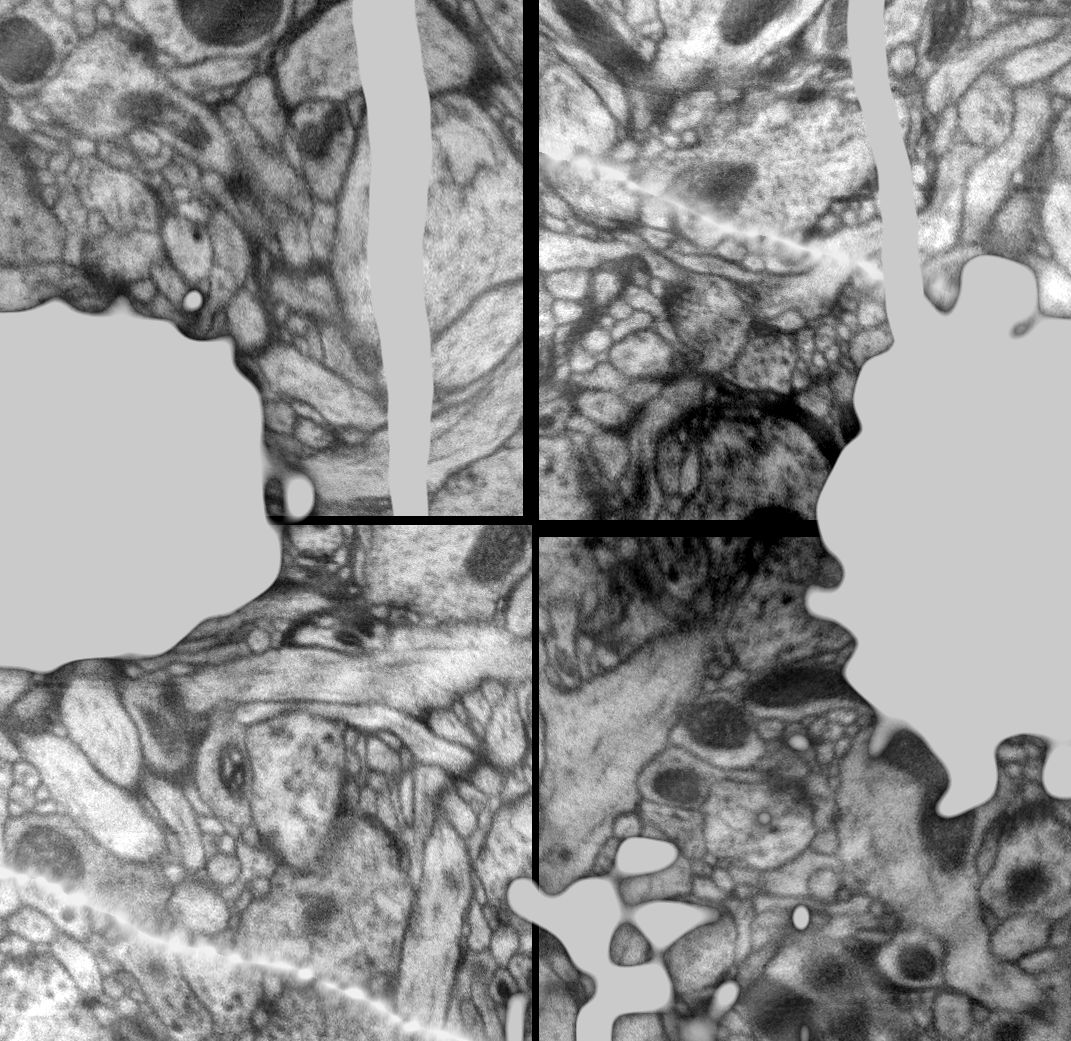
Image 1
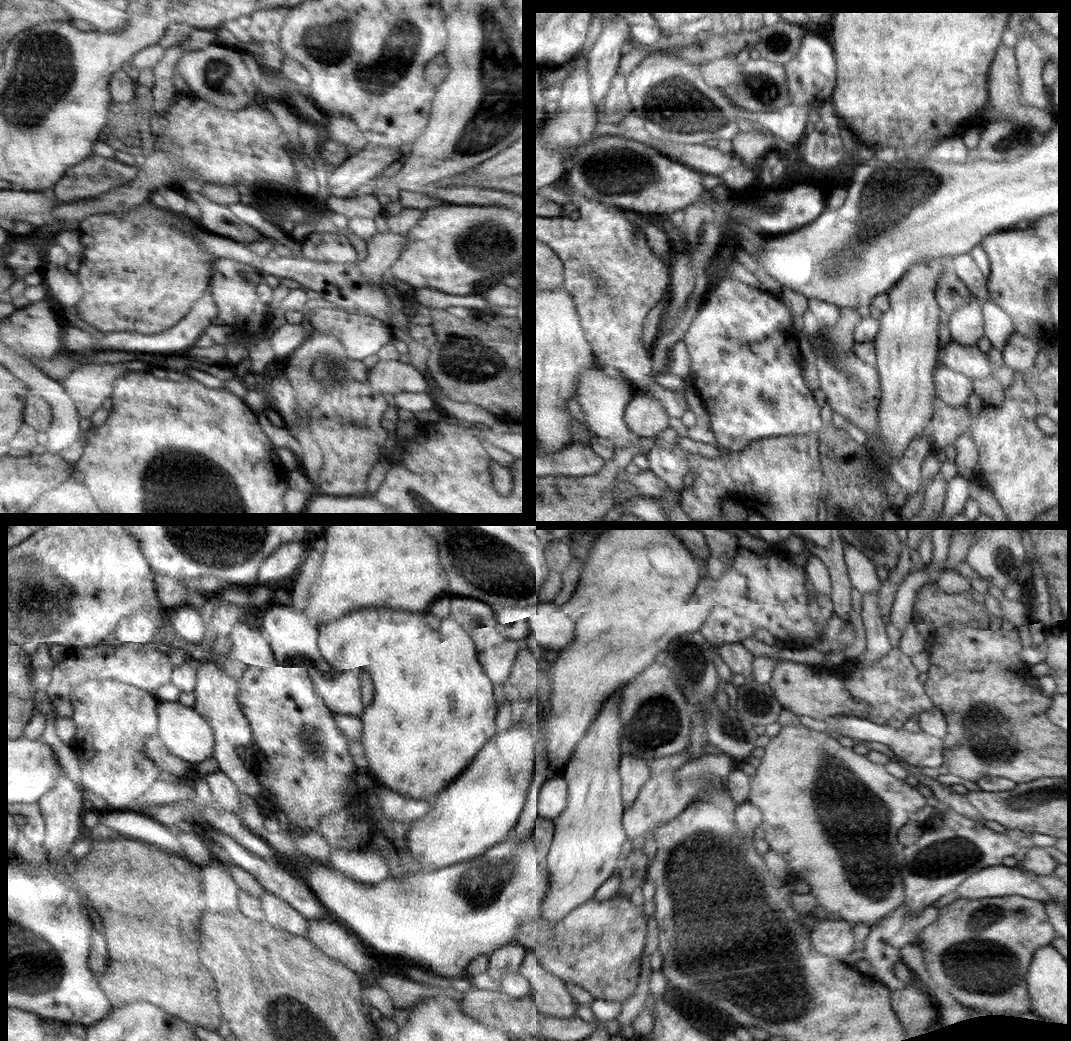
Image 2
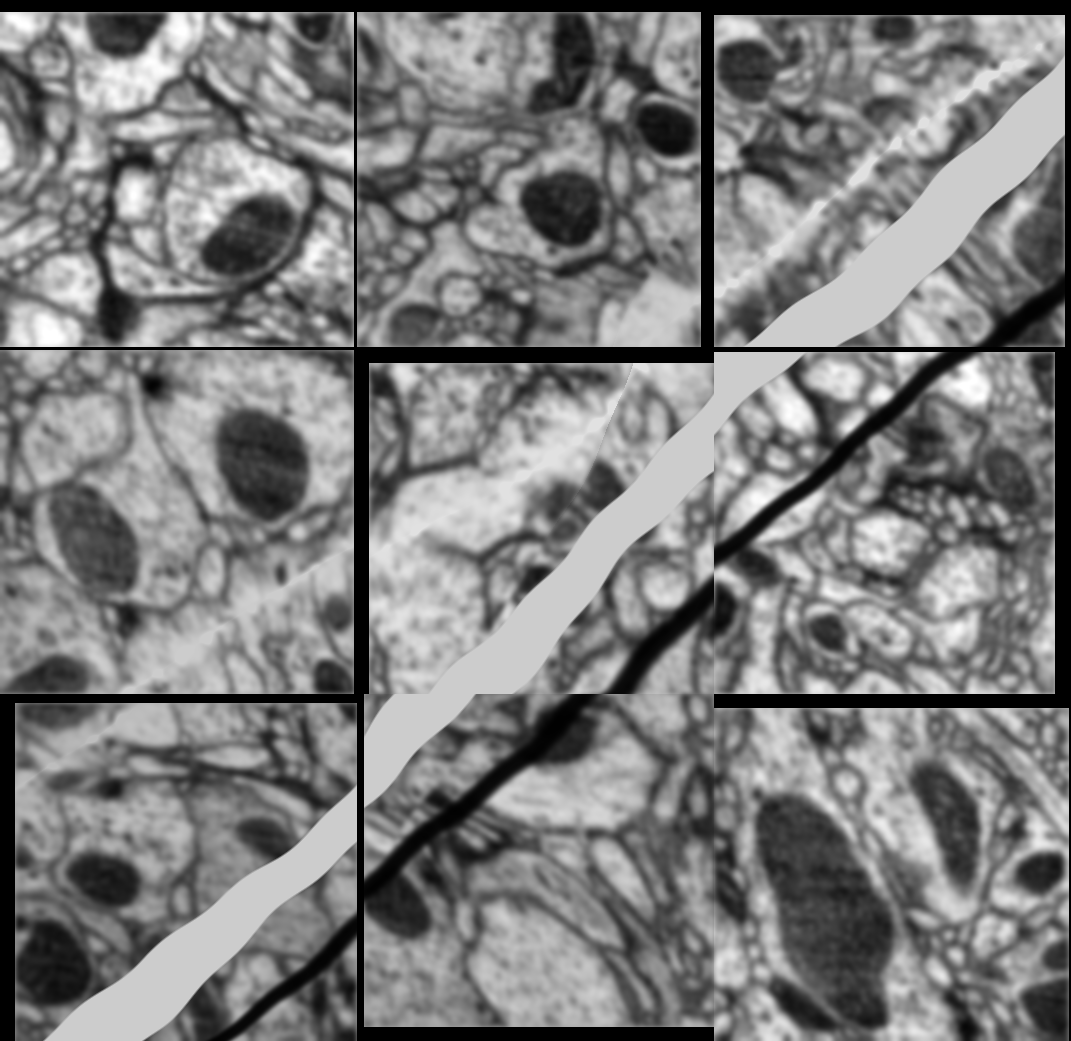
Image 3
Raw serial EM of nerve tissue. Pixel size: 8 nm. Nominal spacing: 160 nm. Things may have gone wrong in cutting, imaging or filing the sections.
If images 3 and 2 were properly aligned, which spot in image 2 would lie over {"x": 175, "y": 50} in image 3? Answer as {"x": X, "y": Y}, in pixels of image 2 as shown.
{"x": 81, "y": 133}

